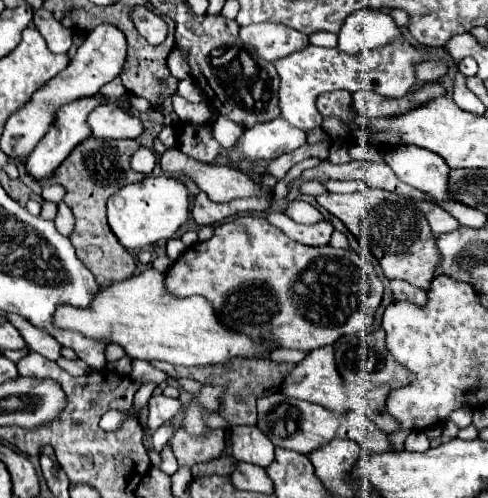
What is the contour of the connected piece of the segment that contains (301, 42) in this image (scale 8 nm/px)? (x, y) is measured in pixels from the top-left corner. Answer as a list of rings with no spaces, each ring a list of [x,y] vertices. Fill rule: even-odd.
[[[250,24],[240,28],[240,38],[258,50],[264,60],[278,60],[306,48],[308,36],[282,24]]]

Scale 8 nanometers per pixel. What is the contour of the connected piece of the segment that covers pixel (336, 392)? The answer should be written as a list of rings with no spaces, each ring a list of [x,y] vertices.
[[[324,346],[318,350],[312,350],[294,370],[292,374],[288,374],[288,378],[282,384],[282,392],[290,398],[298,398],[298,400],[308,400],[314,404],[320,404],[332,412],[344,414],[350,412],[350,404],[346,398],[346,390],[342,386],[342,376],[338,374],[336,362],[334,362],[334,348],[332,346]]]

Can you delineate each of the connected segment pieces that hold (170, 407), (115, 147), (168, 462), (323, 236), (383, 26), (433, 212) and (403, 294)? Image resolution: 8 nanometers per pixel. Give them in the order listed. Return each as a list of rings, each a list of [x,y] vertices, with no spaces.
[[[152,396],[150,398],[150,402],[148,402],[148,406],[150,406],[150,416],[148,416],[148,426],[150,426],[150,430],[154,432],[160,424],[164,424],[166,420],[170,420],[170,418],[174,418],[178,412],[180,412],[180,400],[176,400],[176,398],[168,398],[168,396]]]
[[[90,136],[70,152],[70,156],[54,172],[54,178],[50,182],[42,182],[42,186],[50,186],[50,184],[64,186],[66,190],[64,202],[70,206],[70,210],[76,216],[76,228],[70,236],[70,242],[76,248],[80,262],[94,274],[100,286],[122,282],[130,278],[136,270],[136,262],[132,254],[122,244],[118,244],[116,236],[110,232],[110,226],[106,222],[106,202],[122,186],[140,182],[144,178],[144,174],[134,172],[130,168],[130,158],[138,148],[140,144],[136,140],[98,140]]]
[[[166,444],[166,446],[162,448],[160,458],[162,458],[162,462],[160,462],[160,470],[162,470],[164,474],[172,476],[172,474],[178,470],[178,462],[176,462],[176,458],[174,458],[172,450],[170,450],[170,444]]]
[[[270,212],[268,220],[272,226],[282,230],[288,238],[292,238],[300,244],[306,244],[306,246],[326,246],[334,232],[334,228],[328,220],[306,226],[306,224],[298,224],[294,220],[290,220],[286,214],[276,214],[276,212]]]
[[[362,8],[346,18],[338,32],[338,50],[358,54],[362,50],[376,50],[386,46],[390,38],[400,36],[400,28],[390,14]]]
[[[416,200],[416,206],[424,212],[426,220],[430,220],[430,228],[432,228],[432,236],[434,238],[438,238],[438,234],[446,234],[450,230],[458,230],[460,228],[460,222],[452,214],[448,214],[446,210],[442,210],[436,204]]]
[[[392,280],[390,288],[392,288],[392,294],[394,294],[396,302],[398,300],[406,300],[406,302],[412,302],[416,306],[424,306],[426,300],[428,300],[424,290],[416,288],[416,286],[412,286],[412,284],[404,282],[404,280]]]

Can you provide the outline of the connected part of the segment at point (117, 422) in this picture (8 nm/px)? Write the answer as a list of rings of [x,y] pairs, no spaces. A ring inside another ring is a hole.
[[[108,410],[104,416],[102,416],[102,420],[100,420],[100,426],[106,430],[106,432],[112,432],[112,430],[118,430],[120,426],[122,426],[122,420],[124,420],[126,416],[122,414],[122,412],[118,412],[118,410]]]

